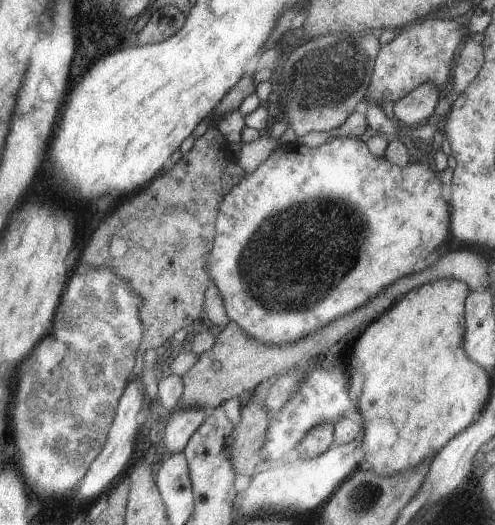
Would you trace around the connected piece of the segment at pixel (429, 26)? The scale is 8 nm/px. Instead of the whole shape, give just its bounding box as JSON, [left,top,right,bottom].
[368,16,464,106]

